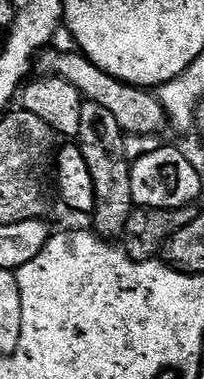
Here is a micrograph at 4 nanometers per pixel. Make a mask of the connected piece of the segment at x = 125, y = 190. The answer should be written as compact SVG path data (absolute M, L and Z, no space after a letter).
M84 100L81 107L81 131L77 144L81 155L85 155L89 175L93 175L93 191L95 192L93 229L98 236L109 242L122 238L125 223L129 223L129 215L137 208L133 199L133 183L131 182L133 162L127 158L126 142L127 137L123 128L117 123L117 119L105 107L101 107L101 103Z

